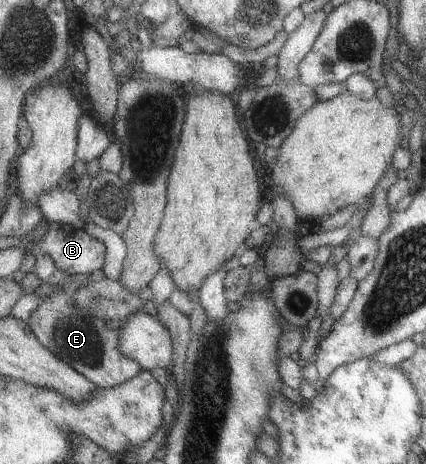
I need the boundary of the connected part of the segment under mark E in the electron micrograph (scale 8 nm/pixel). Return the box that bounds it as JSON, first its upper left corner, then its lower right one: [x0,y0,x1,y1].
[26,274,141,388]

